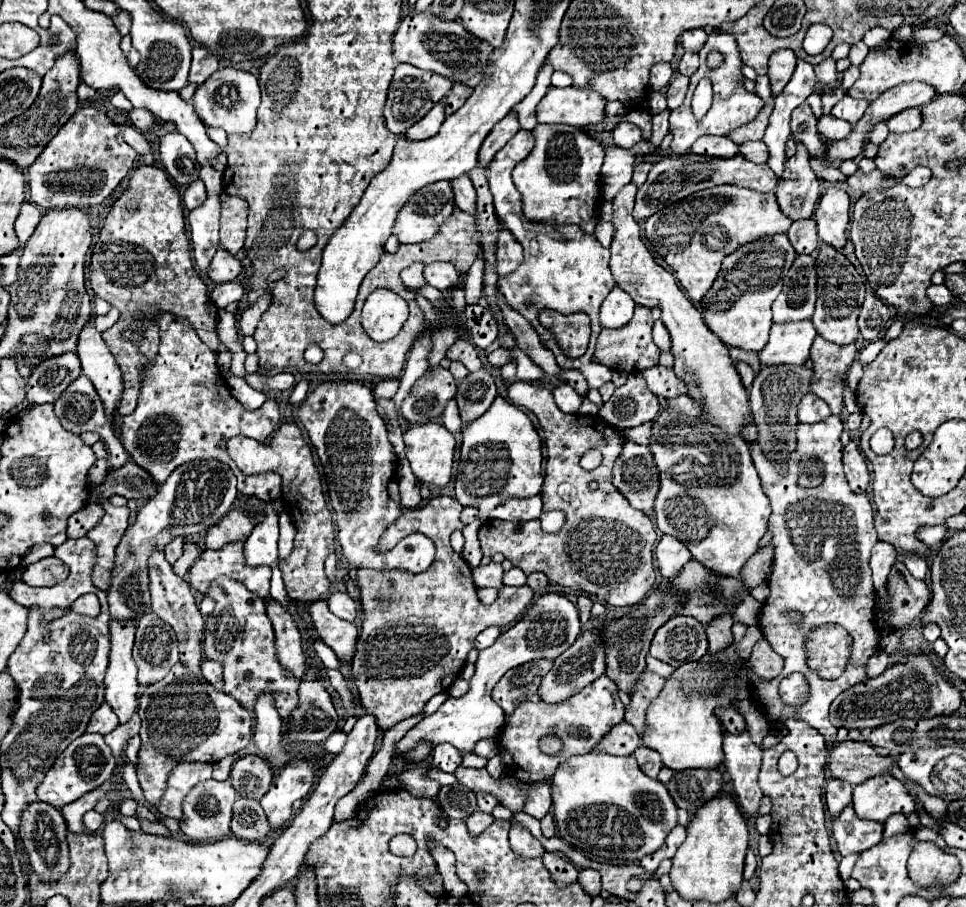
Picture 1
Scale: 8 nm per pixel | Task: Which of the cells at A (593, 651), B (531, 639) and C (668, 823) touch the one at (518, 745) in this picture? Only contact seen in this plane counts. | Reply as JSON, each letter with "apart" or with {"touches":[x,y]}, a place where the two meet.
{"A":{"touches":[574,694]},"B":{"touches":[501,727]},"C":{"touches":[565,760]}}

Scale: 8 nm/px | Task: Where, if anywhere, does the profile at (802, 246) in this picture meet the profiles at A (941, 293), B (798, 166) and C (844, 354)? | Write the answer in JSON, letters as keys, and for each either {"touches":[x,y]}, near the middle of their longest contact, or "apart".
{"A":"apart","B":{"touches":[803,218]},"C":"apart"}

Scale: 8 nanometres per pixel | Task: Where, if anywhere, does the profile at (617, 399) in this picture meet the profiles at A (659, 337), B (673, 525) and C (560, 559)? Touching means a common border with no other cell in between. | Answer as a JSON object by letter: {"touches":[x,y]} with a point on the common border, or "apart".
{"A":"apart","B":{"touches":[657,414]},"C":{"touches":[608,423]}}

